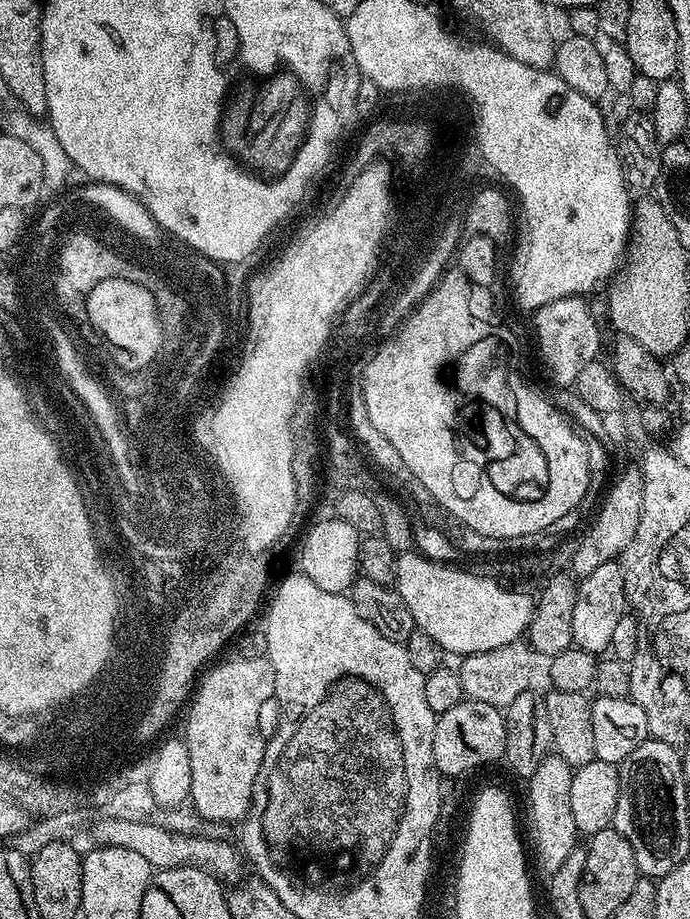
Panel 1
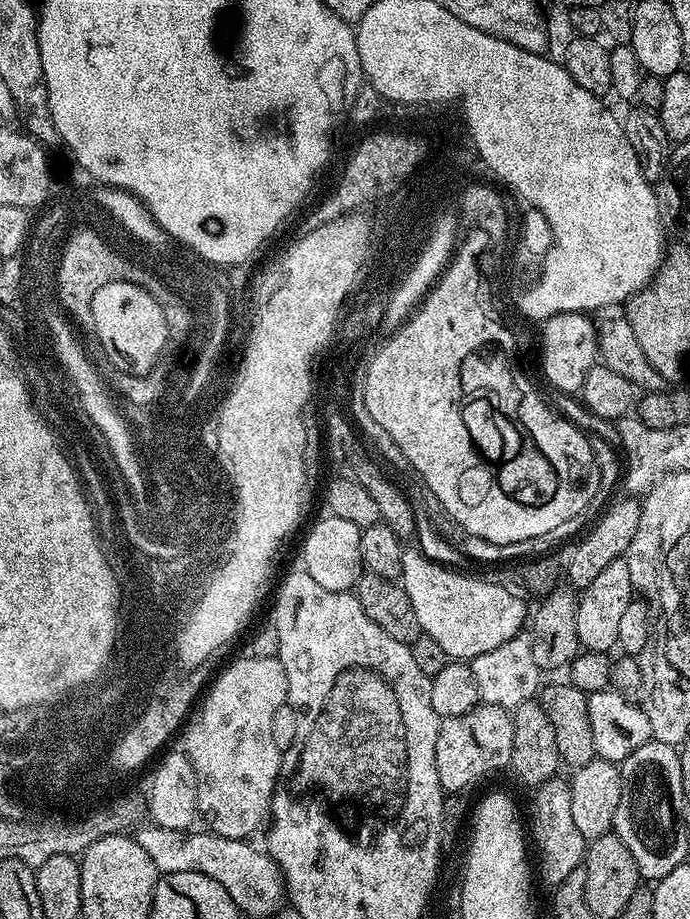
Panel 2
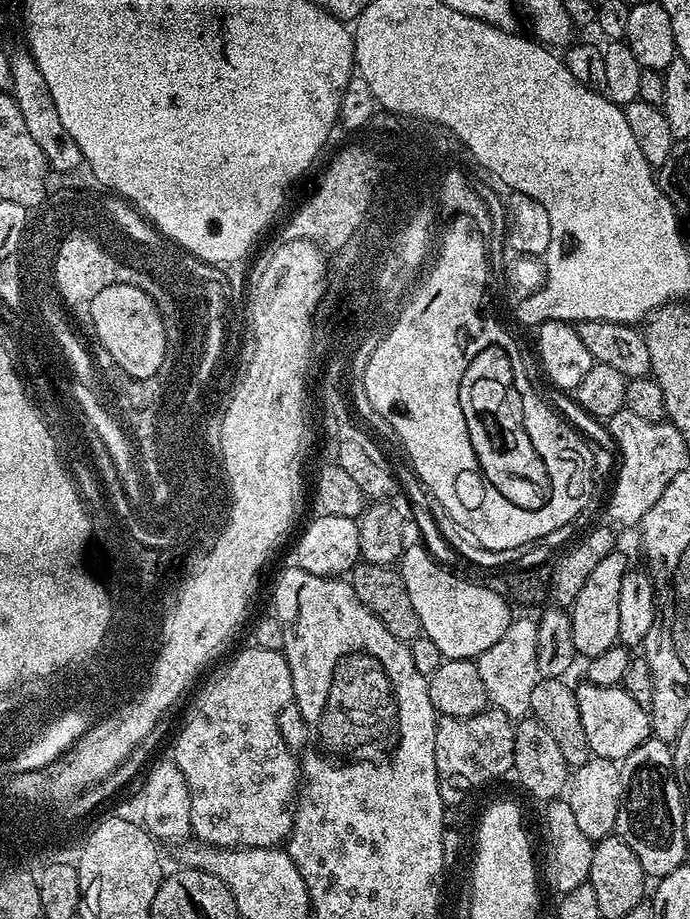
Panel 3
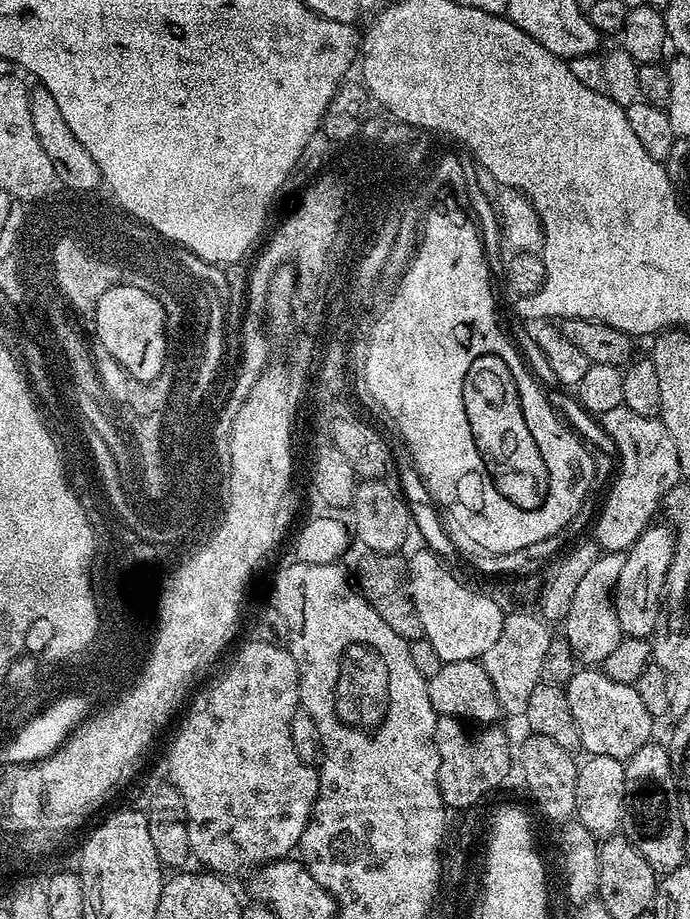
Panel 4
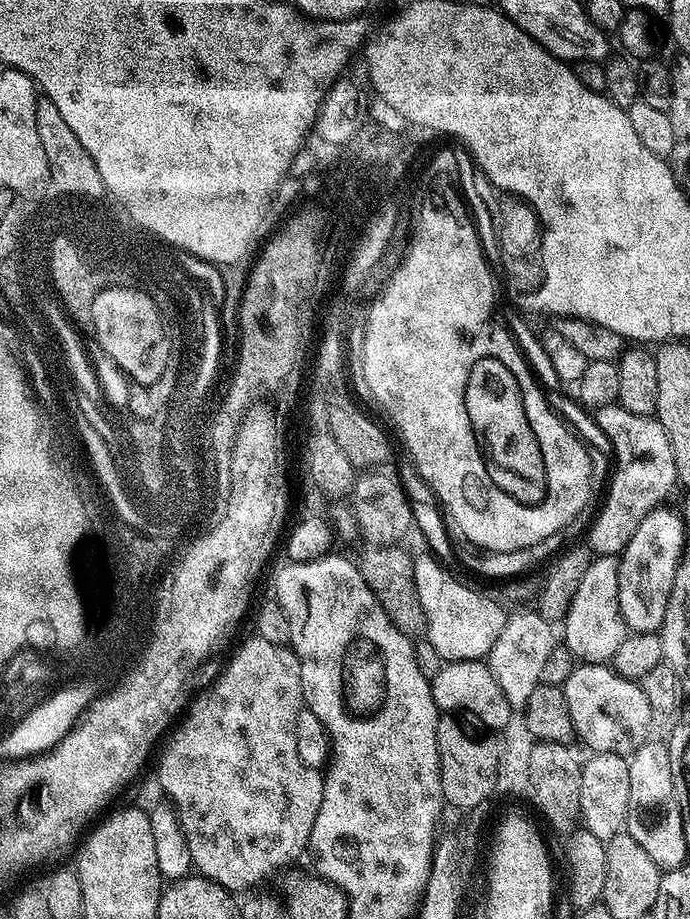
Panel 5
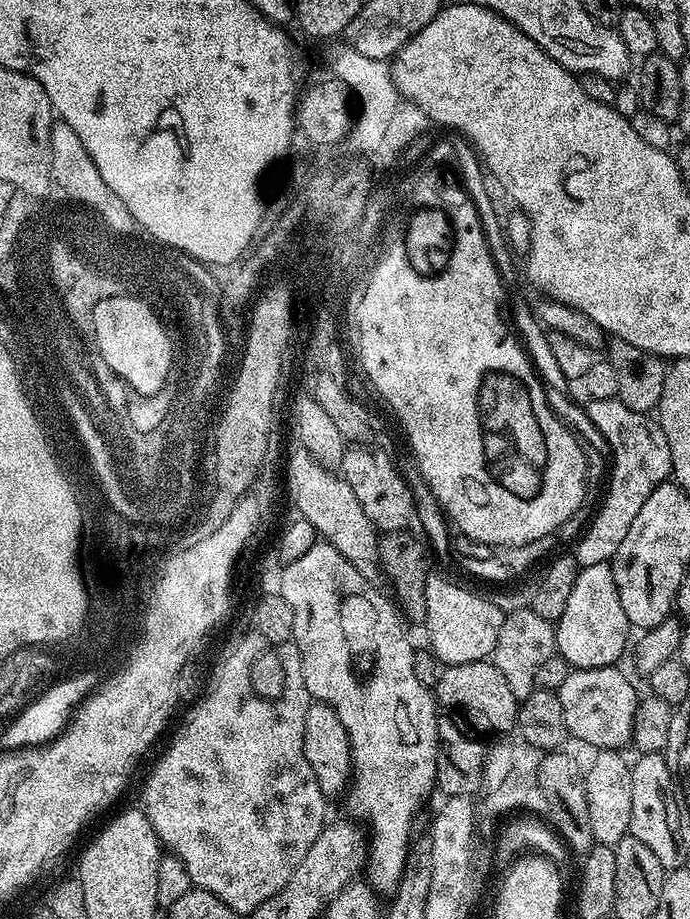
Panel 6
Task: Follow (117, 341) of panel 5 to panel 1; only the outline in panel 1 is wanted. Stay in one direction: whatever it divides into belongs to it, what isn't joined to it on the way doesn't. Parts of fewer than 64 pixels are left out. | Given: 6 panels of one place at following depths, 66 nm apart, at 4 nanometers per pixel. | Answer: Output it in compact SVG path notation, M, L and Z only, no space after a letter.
M102 281L88 292L87 307L89 322L117 366L136 372L156 359L163 342L163 330L159 310L148 290L137 288L130 281Z

